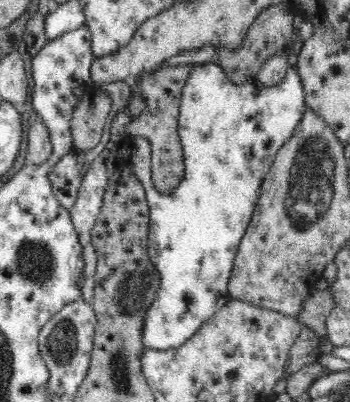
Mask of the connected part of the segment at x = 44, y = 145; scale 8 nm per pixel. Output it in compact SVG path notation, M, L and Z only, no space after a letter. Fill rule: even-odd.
M31 111L28 119L26 164L43 164L52 154L49 129L37 111Z

